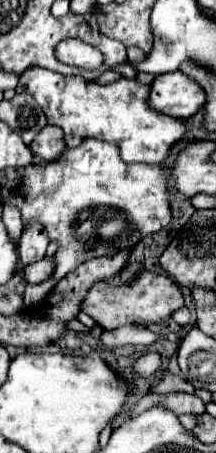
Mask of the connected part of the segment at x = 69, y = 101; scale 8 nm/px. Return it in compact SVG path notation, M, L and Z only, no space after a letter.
M43 67L25 69L19 77L17 93L29 93L41 105L49 123L65 131L67 147L77 147L85 139L103 139L119 147L125 163L161 163L169 155L169 147L185 137L185 125L181 119L155 113L145 103L149 93L147 85L135 79L119 79L109 85L99 85L73 75L73 85L67 85L67 77Z

